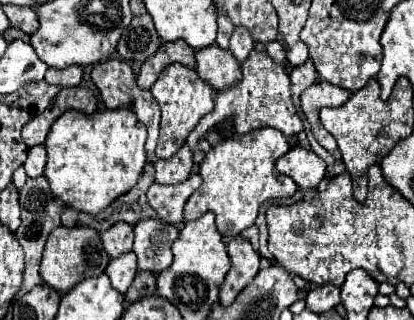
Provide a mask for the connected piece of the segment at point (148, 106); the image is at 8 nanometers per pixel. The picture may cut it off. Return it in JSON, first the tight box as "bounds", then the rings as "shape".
{"bounds":[92,60,160,164],"shape":[[[104,60],[104,62],[98,62],[94,68],[92,68],[92,82],[98,86],[100,94],[102,94],[102,100],[106,104],[106,108],[126,108],[126,110],[132,110],[138,120],[146,126],[148,130],[148,140],[146,140],[146,156],[148,156],[148,164],[152,164],[152,158],[154,158],[154,150],[156,150],[156,142],[158,142],[158,134],[160,134],[160,108],[158,104],[154,102],[154,98],[150,96],[150,92],[146,90],[140,90],[136,86],[136,76],[132,72],[132,68],[124,62],[124,60]]]}

